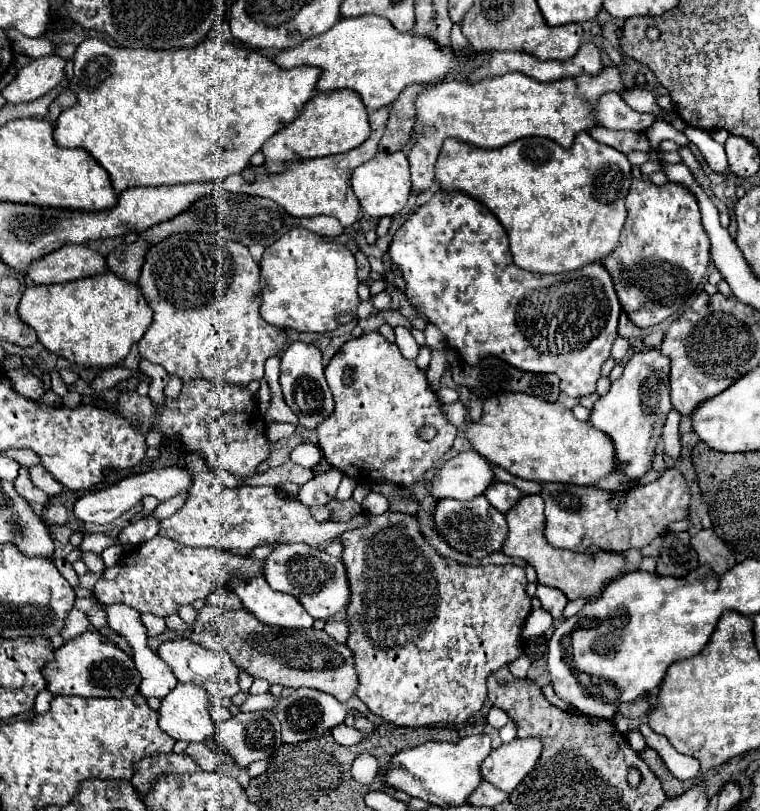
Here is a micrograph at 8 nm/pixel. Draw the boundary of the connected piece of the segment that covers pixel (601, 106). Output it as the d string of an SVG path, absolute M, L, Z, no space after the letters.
M605 94L599 98L595 108L597 124L609 128L609 130L649 130L651 124L657 120L655 114L637 112L631 106L625 104L625 100L619 94Z

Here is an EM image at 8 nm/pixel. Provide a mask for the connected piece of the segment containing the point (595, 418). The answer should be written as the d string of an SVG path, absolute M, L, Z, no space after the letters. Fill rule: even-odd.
M643 350L633 354L627 362L623 376L611 382L611 390L601 396L593 410L589 424L607 434L615 446L615 472L621 472L631 484L621 484L611 490L611 504L621 506L625 494L633 490L633 484L639 482L649 470L653 456L657 452L657 442L663 434L665 416L671 410L669 402L669 360L659 354L659 350Z

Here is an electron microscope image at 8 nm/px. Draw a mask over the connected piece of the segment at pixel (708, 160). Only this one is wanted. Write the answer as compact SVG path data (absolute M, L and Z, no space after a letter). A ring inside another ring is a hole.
M687 126L683 132L685 132L685 136L689 138L689 142L693 142L693 144L699 148L699 152L703 154L705 164L707 164L713 172L717 172L717 174L721 174L721 176L729 174L729 164L727 164L727 154L725 154L723 144L715 142L715 140L711 138L711 134L707 134L705 130L699 130L699 128Z

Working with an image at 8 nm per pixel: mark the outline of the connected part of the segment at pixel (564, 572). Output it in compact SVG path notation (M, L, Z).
M523 494L517 504L505 514L507 518L507 538L503 542L503 554L507 556L517 556L531 564L537 572L537 580L545 586L559 588L569 600L577 600L579 596L595 598L599 592L603 592L605 582L615 580L623 570L625 570L625 560L621 554L607 554L603 550L589 550L589 552L571 552L571 550L561 550L553 548L545 536L543 536L543 526L545 526L545 516L543 516L543 498L539 494Z

